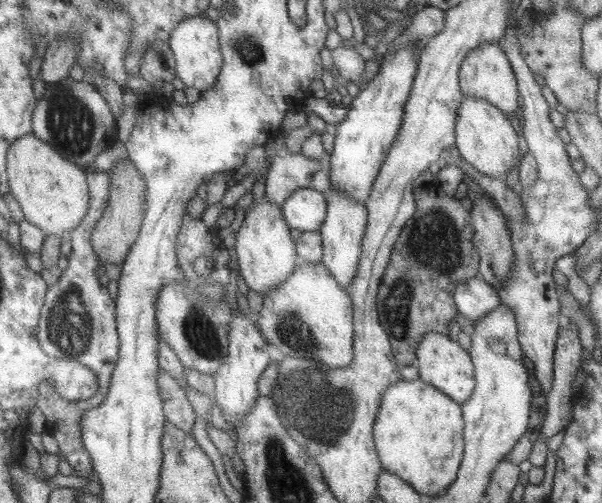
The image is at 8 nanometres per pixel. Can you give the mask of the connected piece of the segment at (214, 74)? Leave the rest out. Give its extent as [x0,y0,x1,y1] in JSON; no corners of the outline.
[170,16,224,92]

